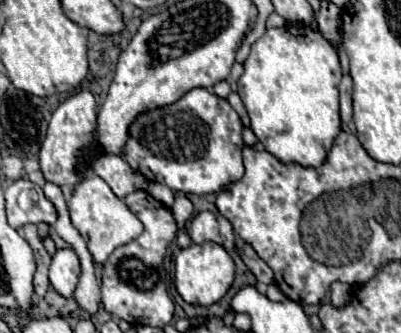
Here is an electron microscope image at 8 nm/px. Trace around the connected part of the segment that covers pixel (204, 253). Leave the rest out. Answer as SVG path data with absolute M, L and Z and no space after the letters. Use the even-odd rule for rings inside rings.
M217 243L189 245L181 249L175 257L175 287L179 295L193 305L211 305L219 301L233 283L235 263L231 255Z

